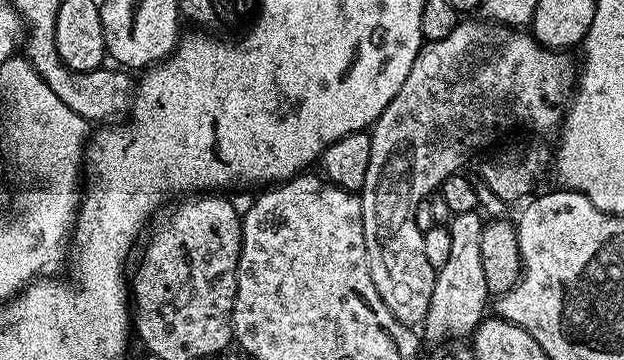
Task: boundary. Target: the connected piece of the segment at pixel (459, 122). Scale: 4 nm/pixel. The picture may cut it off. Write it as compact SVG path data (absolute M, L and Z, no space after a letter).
M475 19L464 20L459 26L455 28L446 39L437 39L436 41L428 41L424 44L423 48L419 50L417 59L413 59L413 67L409 67L409 75L405 75L405 83L401 83L401 91L397 91L397 95L393 95L393 99L389 103L389 107L385 107L385 111L381 111L379 118L375 120L373 128L370 130L371 134L371 150L369 151L369 171L365 173L365 183L361 190L361 215L363 216L363 226L365 227L365 247L367 248L367 258L369 259L369 267L371 268L371 274L373 275L373 283L377 287L377 291L381 295L381 299L385 303L385 307L389 307L389 311L393 311L393 315L396 319L400 321L401 324L408 327L419 327L422 326L425 315L429 311L429 301L433 299L433 283L435 282L435 275L437 270L427 264L425 259L425 251L423 250L423 235L420 229L417 227L415 222L415 212L419 205L424 204L427 198L431 196L432 193L438 190L439 186L442 185L445 178L454 173L460 172L464 167L463 164L474 155L478 149L487 149L490 147L494 141L499 141L502 139L506 133L511 133L514 129L532 129L535 133L547 133L550 129L558 130L560 128L561 122L565 116L565 106L568 104L569 98L572 96L573 90L577 85L577 65L570 61L568 54L563 51L556 51L553 49L547 49L544 45L540 45L538 41L535 40L534 36L530 32L520 31L515 27L508 27L506 25L500 25L498 23L488 23L486 20L478 19L479 21L471 21Z

